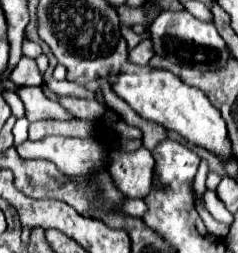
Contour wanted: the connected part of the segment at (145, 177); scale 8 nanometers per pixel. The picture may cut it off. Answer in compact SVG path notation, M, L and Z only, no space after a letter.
M144 146L136 152L118 152L110 150L108 154L108 172L112 174L114 186L132 198L144 198L150 190L154 158Z

